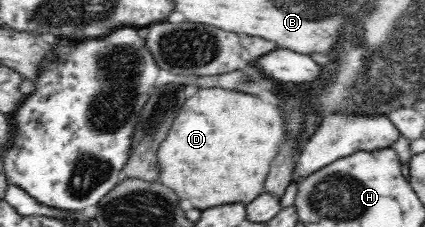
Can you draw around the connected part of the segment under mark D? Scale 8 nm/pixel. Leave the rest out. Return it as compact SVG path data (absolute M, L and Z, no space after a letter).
M202 87L196 94L192 93L190 100L186 99L184 106L180 108L180 112L176 114L173 125L166 135L168 140L164 139L158 147L156 155L159 168L157 181L164 184L166 188L170 188L180 200L190 200L192 208L200 211L214 208L216 206L222 206L224 204L243 203L246 205L247 203L252 202L258 195L263 194L264 183L266 182L272 162L274 162L274 158L276 157L280 144L283 142L285 136L285 116L280 114L280 111L283 110L280 104L274 106L269 103L264 103L262 100L254 100L254 98L256 98L254 95L248 95L240 91L228 90L222 87Z

